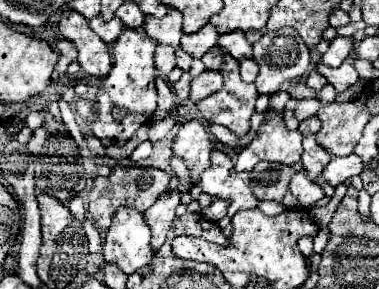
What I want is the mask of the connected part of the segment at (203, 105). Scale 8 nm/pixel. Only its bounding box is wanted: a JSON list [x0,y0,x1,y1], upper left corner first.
[198,49,258,137]

